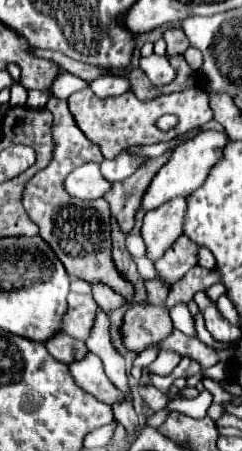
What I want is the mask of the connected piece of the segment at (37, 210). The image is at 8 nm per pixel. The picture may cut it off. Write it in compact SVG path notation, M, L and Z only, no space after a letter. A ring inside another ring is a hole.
M51 99L47 109L53 113L53 135L55 135L55 159L39 171L23 191L23 205L31 219L39 225L39 235L51 243L53 251L63 261L69 275L85 279L87 283L105 283L115 293L123 295L127 301L133 299L135 289L133 283L115 267L111 257L111 211L107 201L79 201L71 199L63 191L63 179L77 165L85 165L89 161L101 163L103 155L95 143L91 143L71 119L67 111L67 101Z

